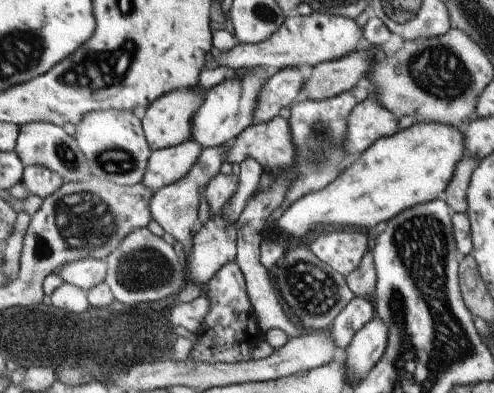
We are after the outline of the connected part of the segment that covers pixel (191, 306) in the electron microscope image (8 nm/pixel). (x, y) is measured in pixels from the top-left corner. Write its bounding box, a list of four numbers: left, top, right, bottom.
[171,293,211,333]

